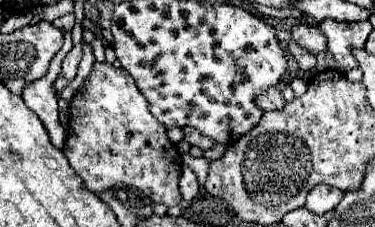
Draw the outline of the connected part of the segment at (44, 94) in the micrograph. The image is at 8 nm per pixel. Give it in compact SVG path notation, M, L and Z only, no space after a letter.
M66 32L62 48L51 61L50 71L42 79L36 79L30 85L26 85L24 93L22 93L24 103L42 119L52 145L56 145L58 149L64 147L66 129L58 121L58 97L54 91L54 81L61 71L62 60L72 47L71 32Z

